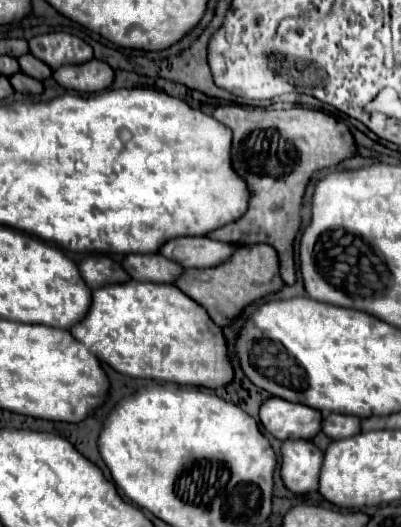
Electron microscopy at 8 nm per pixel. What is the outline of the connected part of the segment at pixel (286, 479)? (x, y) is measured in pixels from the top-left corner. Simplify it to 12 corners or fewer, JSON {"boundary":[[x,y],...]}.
{"boundary":[[284,440],[280,478],[296,494],[316,490],[320,448]]}

